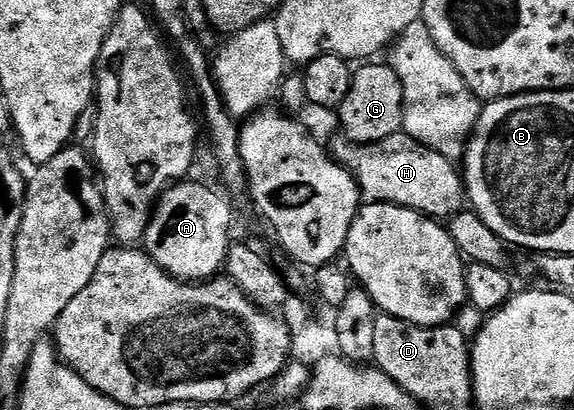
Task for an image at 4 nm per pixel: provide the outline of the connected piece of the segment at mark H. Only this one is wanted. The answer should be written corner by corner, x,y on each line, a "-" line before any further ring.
409,135
386,137
380,143
349,143
337,137
330,143
330,154
356,179
365,200
392,203
395,207
408,207
420,215
437,221
451,220
466,207
466,184
453,160
442,157
429,147
423,147

